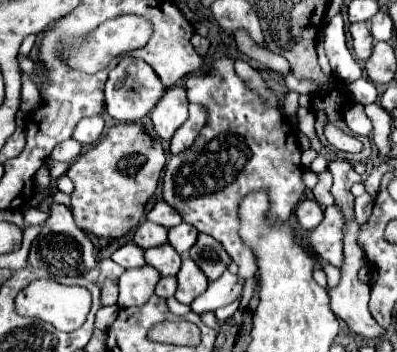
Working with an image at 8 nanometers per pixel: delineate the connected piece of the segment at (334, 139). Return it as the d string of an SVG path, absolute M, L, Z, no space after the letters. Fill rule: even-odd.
M326 123L324 135L326 135L328 143L334 145L336 149L340 149L340 151L346 151L346 153L360 153L362 151L362 143L354 135L344 133L342 129L338 129L332 123Z

